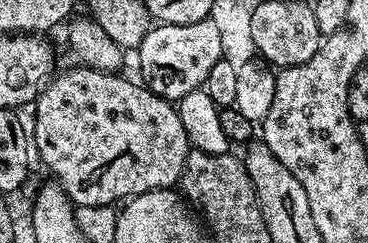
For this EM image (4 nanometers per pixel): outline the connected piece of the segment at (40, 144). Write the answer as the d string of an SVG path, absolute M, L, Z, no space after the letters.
M82 64L75 66L62 74L60 71L43 87L35 103L33 130L31 126L36 157L38 154L42 164L54 174L50 175L64 188L74 207L113 206L152 190L176 187L191 149L176 105L151 92L140 81L120 78L120 73L92 70Z

